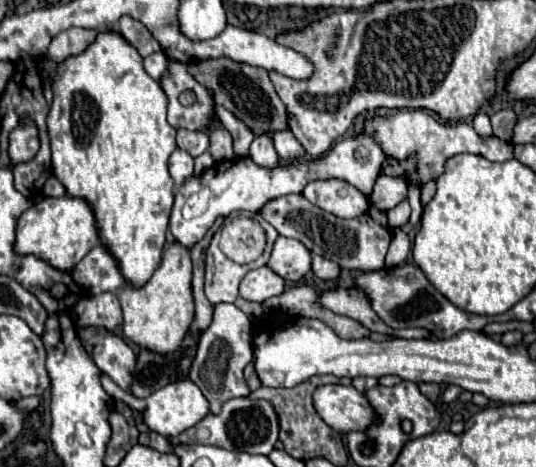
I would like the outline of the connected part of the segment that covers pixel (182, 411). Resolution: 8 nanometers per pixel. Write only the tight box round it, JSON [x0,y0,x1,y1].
[101,374,209,438]

